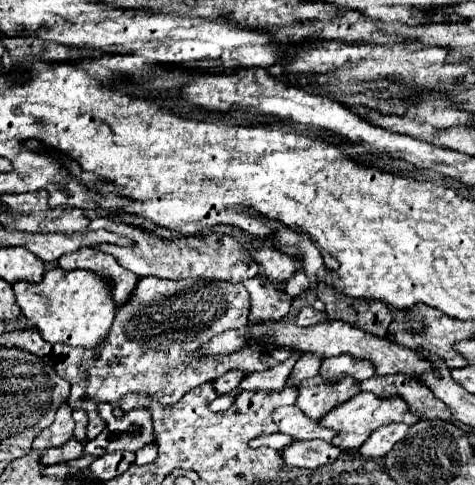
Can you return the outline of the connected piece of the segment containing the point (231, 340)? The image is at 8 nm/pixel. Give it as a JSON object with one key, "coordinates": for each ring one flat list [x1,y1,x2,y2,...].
{"coordinates":[[225,331,217,337,213,337,205,347,201,347,199,355,221,355,221,353,233,353,241,349,241,333,239,331]]}

